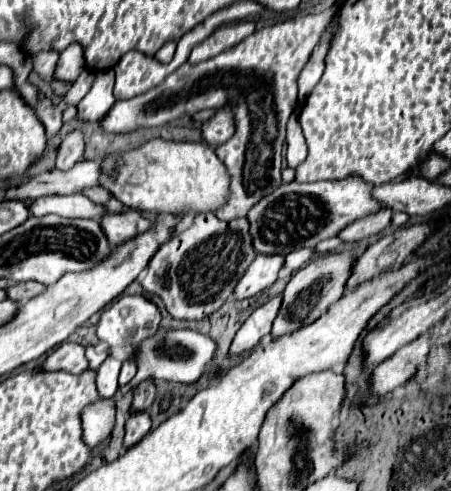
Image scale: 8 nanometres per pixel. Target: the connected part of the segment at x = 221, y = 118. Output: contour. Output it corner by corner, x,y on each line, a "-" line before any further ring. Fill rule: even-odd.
228,107
218,109
216,115
202,125
202,139
212,147
226,143
232,135
234,135
234,119
230,117

